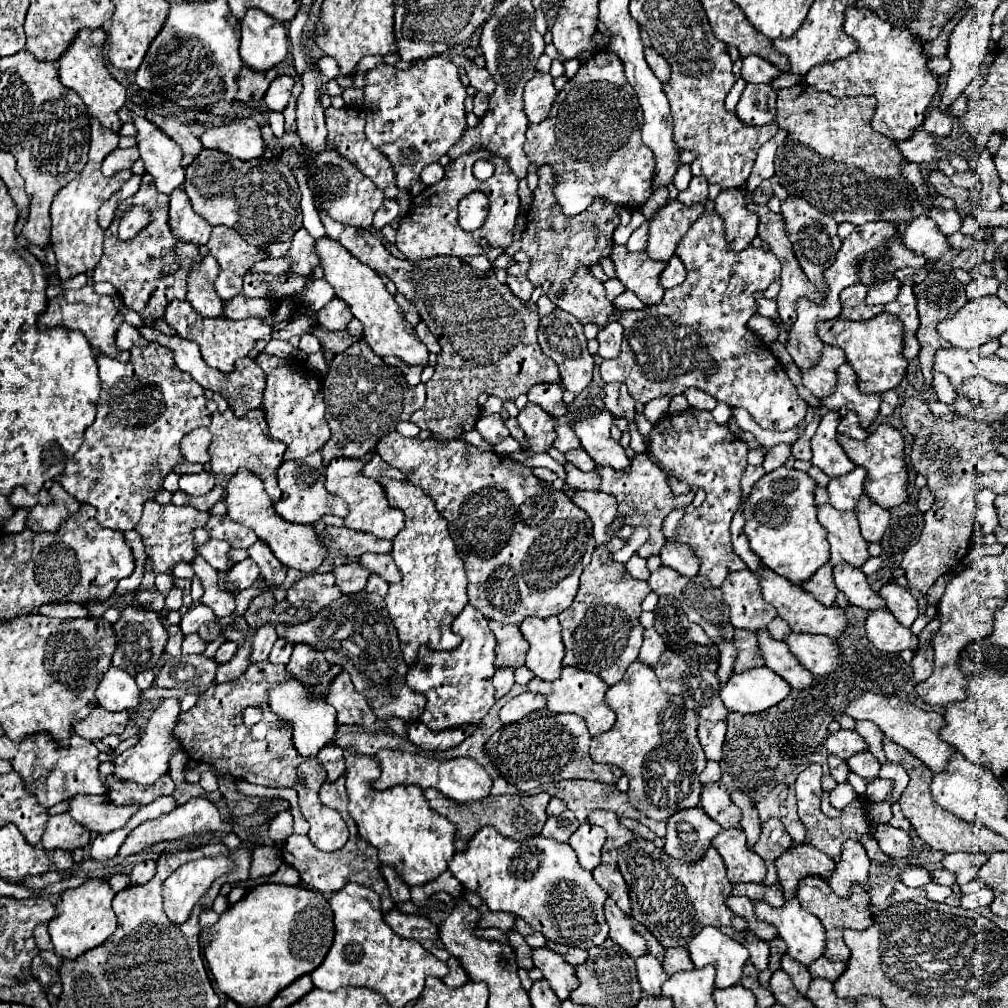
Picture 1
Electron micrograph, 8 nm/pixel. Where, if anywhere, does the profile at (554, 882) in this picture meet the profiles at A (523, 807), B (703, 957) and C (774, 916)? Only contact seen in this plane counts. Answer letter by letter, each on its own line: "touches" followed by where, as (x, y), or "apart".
A: touches (498, 833)
B: apart
C: apart

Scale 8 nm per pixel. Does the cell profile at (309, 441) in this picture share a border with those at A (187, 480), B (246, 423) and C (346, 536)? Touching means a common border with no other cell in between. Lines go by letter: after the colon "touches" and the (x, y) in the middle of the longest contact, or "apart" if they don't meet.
A: apart
B: touches (270, 434)
C: apart

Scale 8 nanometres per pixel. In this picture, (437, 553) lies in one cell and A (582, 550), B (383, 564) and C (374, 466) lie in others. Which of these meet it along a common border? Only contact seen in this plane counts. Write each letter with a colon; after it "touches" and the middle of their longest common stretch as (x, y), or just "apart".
A: touches (448, 532)
B: touches (396, 567)
C: touches (392, 478)

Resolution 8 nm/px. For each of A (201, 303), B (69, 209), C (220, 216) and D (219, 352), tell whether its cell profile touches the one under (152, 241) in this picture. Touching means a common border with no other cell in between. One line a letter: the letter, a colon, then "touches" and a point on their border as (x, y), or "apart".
A: touches (187, 275)
B: touches (102, 250)
C: apart
D: touches (164, 312)

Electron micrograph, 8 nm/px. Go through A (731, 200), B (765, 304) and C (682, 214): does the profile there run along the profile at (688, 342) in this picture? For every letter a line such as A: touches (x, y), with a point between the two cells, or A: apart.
A: touches (726, 236)
B: touches (755, 299)
C: touches (687, 231)

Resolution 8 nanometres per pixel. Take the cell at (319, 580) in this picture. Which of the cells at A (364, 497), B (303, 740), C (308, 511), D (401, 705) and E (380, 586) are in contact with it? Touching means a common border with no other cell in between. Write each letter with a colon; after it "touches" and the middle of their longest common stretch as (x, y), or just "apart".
A: apart
B: apart
C: apart
D: touches (326, 606)
E: apart

